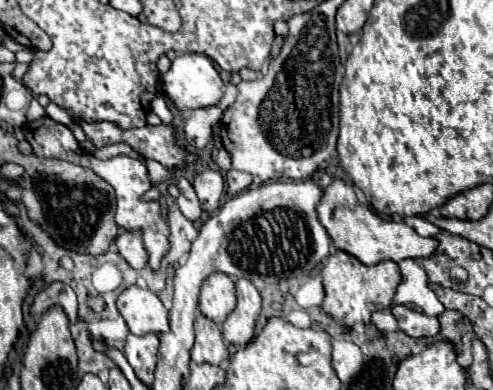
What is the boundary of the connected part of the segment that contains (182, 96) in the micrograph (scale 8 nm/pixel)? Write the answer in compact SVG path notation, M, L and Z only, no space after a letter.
M188 53L188 55L178 55L172 61L172 67L166 75L162 75L162 91L168 95L178 109L198 109L198 107L208 107L208 105L218 105L222 97L222 77L216 71L214 63L200 53Z

